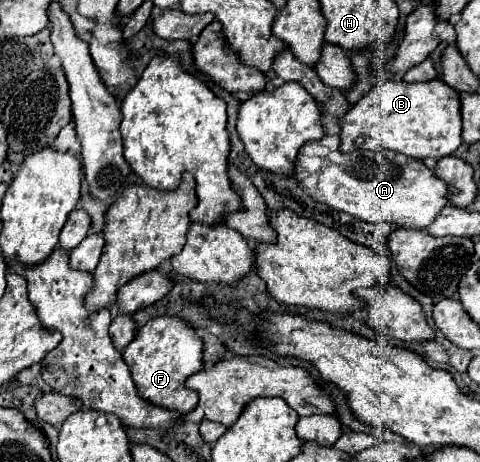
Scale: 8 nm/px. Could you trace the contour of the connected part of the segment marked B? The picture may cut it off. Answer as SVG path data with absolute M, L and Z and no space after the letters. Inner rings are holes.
M430 60L412 66L404 80L384 80L364 94L340 120L340 152L360 150L394 150L410 158L444 158L462 144L460 102L454 88L436 78ZM428 80L428 82L424 82ZM416 82L416 84L408 84Z

